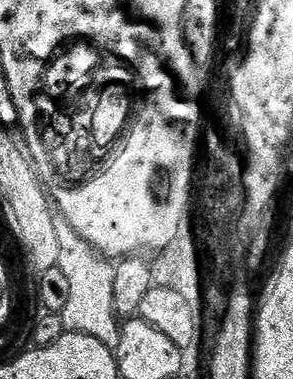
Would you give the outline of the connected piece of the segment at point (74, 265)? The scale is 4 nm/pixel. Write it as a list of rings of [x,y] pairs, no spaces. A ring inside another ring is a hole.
[[[60,216],[55,220],[55,232],[59,239],[59,260],[57,267],[69,282],[69,299],[60,314],[66,331],[71,334],[95,336],[99,344],[107,344],[116,348],[121,335],[121,322],[115,308],[114,263],[106,255],[101,254],[71,224]]]

